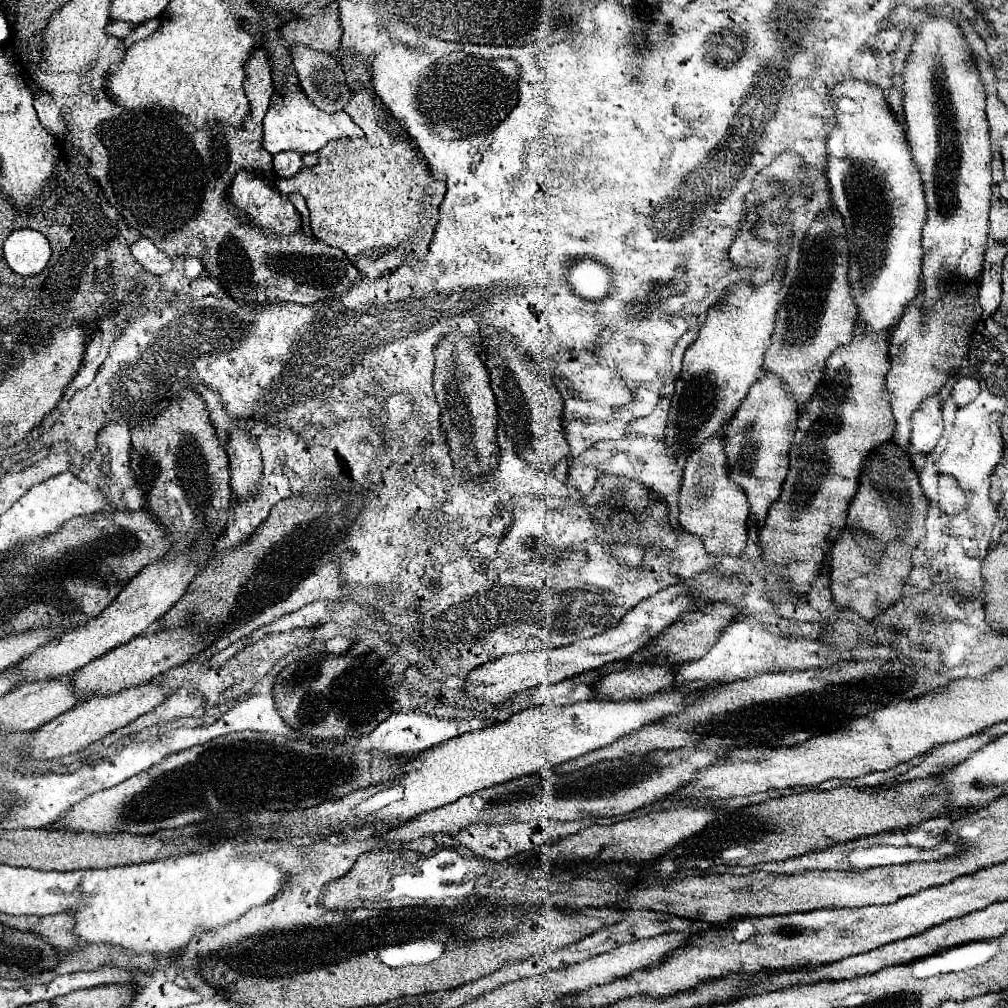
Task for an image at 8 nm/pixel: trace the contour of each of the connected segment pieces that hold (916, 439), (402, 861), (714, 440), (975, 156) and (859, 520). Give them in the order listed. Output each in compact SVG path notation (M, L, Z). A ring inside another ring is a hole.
M938 394L926 398L912 416L912 448L918 454L934 452L942 436L942 400Z
M372 850L366 854L360 854L356 864L352 866L352 870L326 884L324 892L320 896L320 906L324 906L326 910L358 910L358 908L382 908L382 890L390 888L392 878L398 874L416 874L416 862L418 858L426 858L418 852L412 850L400 850L400 852L388 852L388 850Z
M720 434L712 436L702 444L700 450L692 452L686 460L684 480L678 498L678 522L682 532L694 534L702 538L708 554L716 556L740 556L746 548L748 540L748 500L738 488L738 484L730 482L726 468L724 442Z
M928 16L924 24L916 30L916 40L912 44L912 52L906 60L904 72L904 114L906 114L906 136L912 146L912 156L916 168L922 176L922 186L928 204L928 218L922 228L922 298L924 310L928 312L930 304L940 296L938 282L976 282L984 270L984 252L988 238L988 212L990 212L990 136L988 136L988 120L986 120L986 94L984 84L980 82L978 70L972 60L970 46L966 44L962 30L958 24L948 22L944 18Z
M892 442L882 444L876 448L866 464L860 478L858 492L850 504L846 528L842 530L842 538L832 548L832 560L830 560L830 590L832 590L832 602L836 610L854 610L864 620L874 620L874 616L880 610L886 610L890 604L896 604L896 600L902 598L902 588L910 576L912 570L912 550L922 542L926 528L926 510L928 500L922 494L918 474L912 468L912 462L908 454L902 454Z

